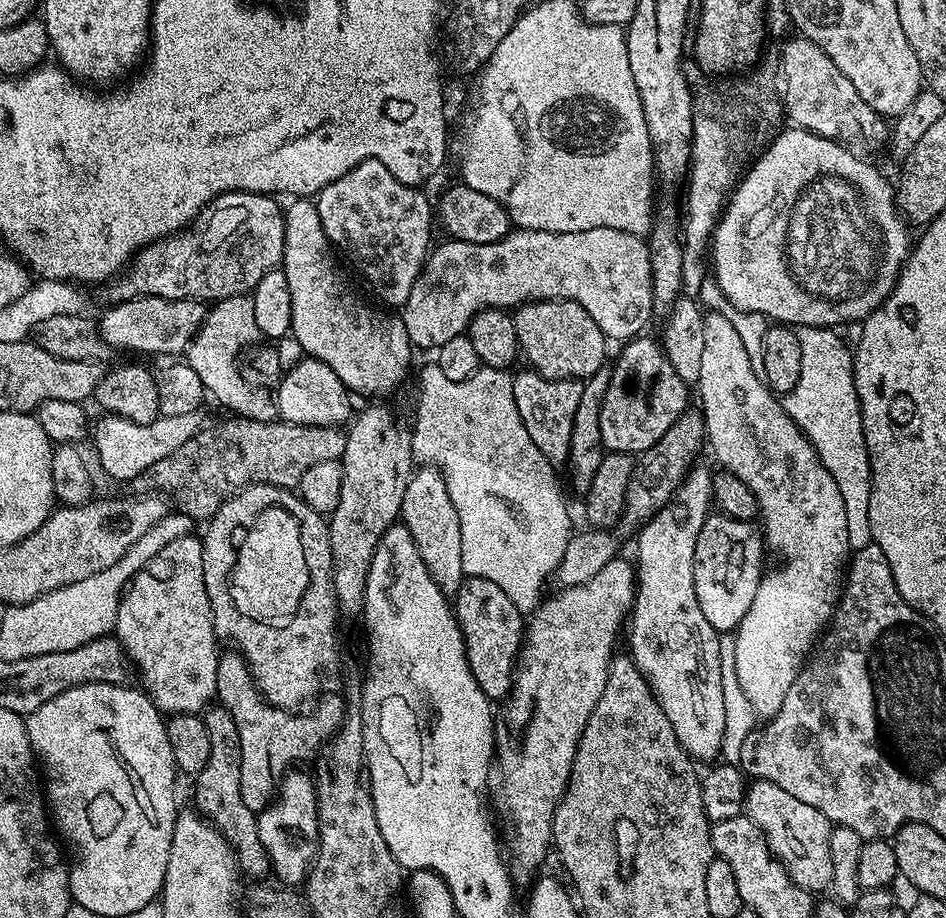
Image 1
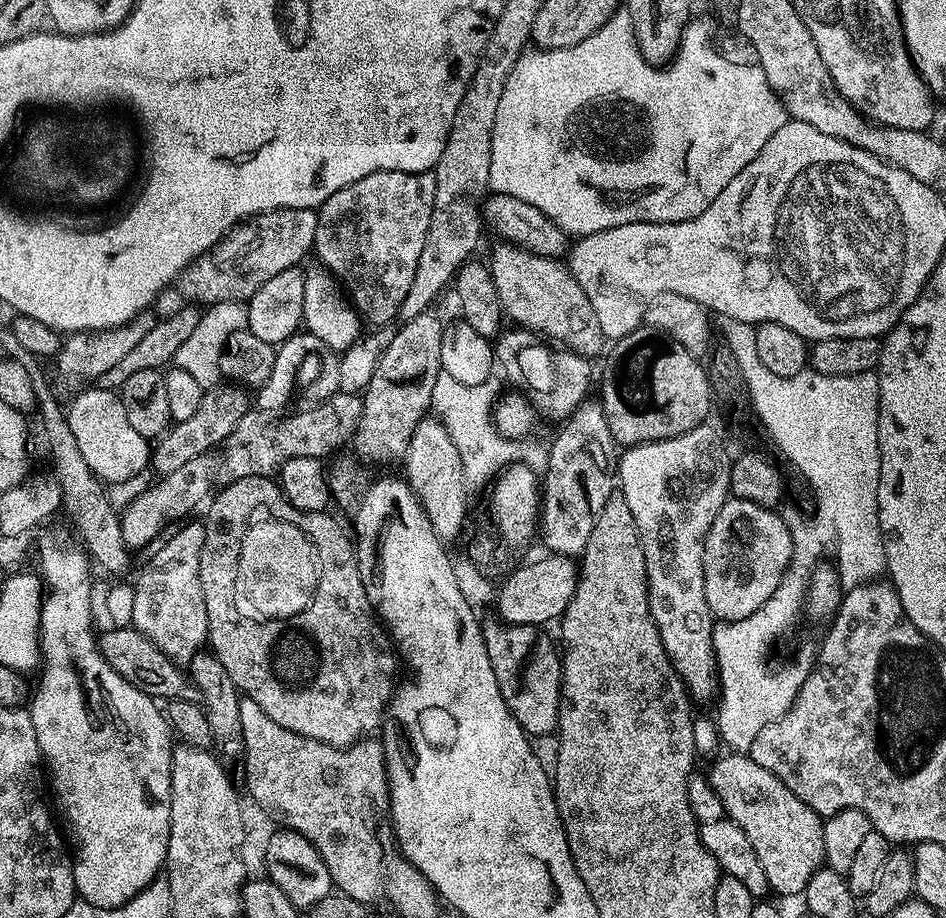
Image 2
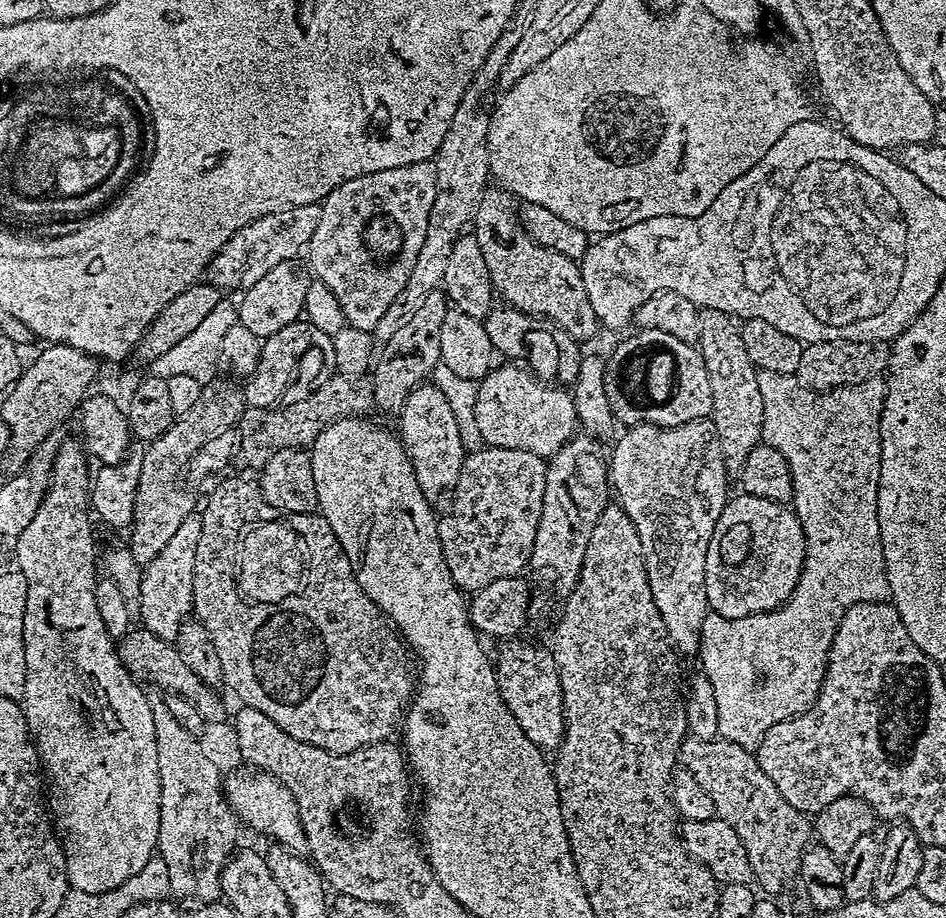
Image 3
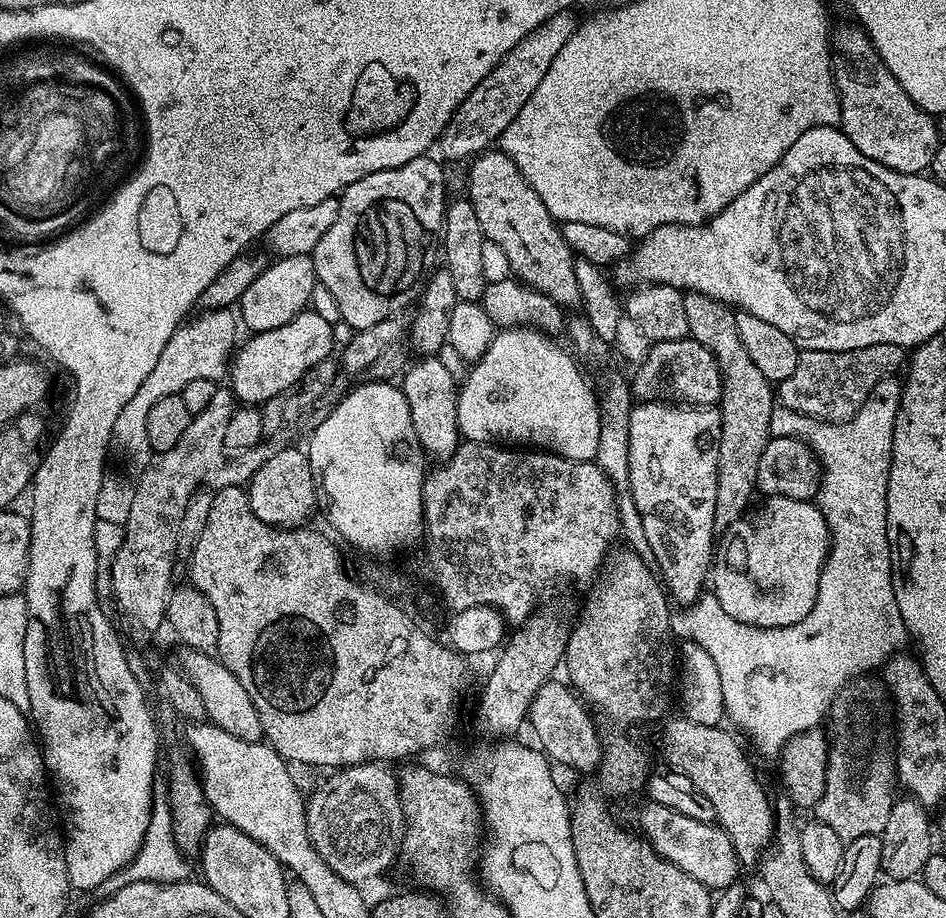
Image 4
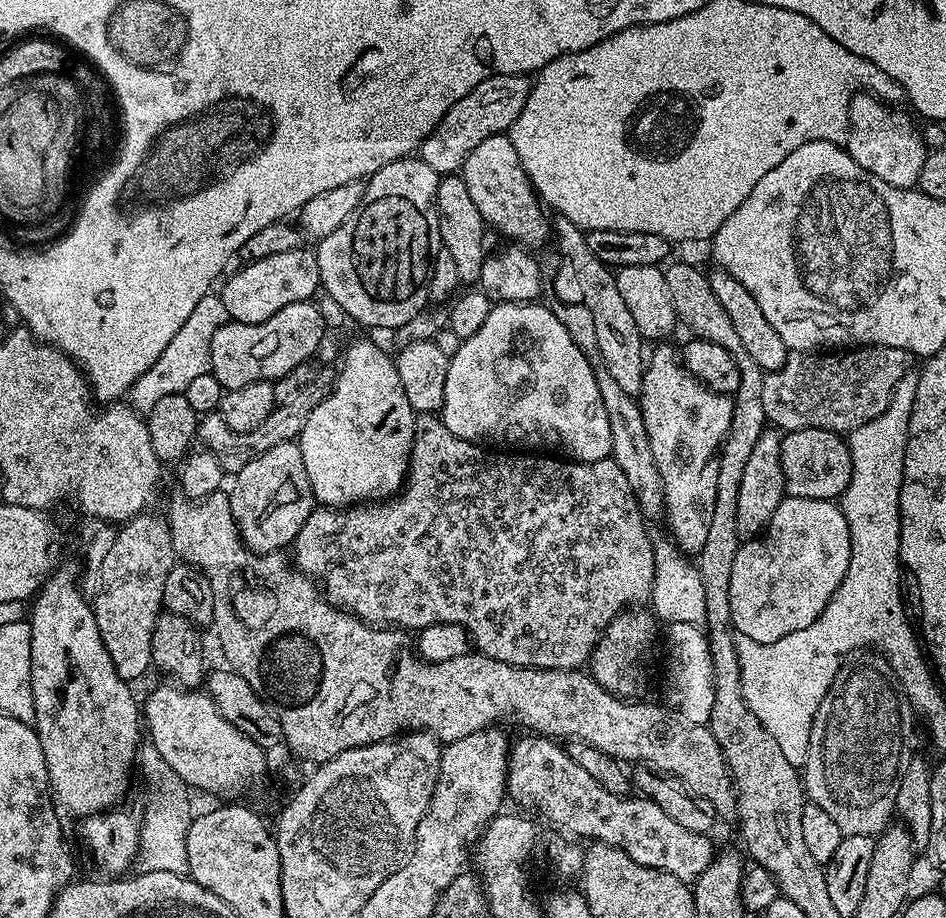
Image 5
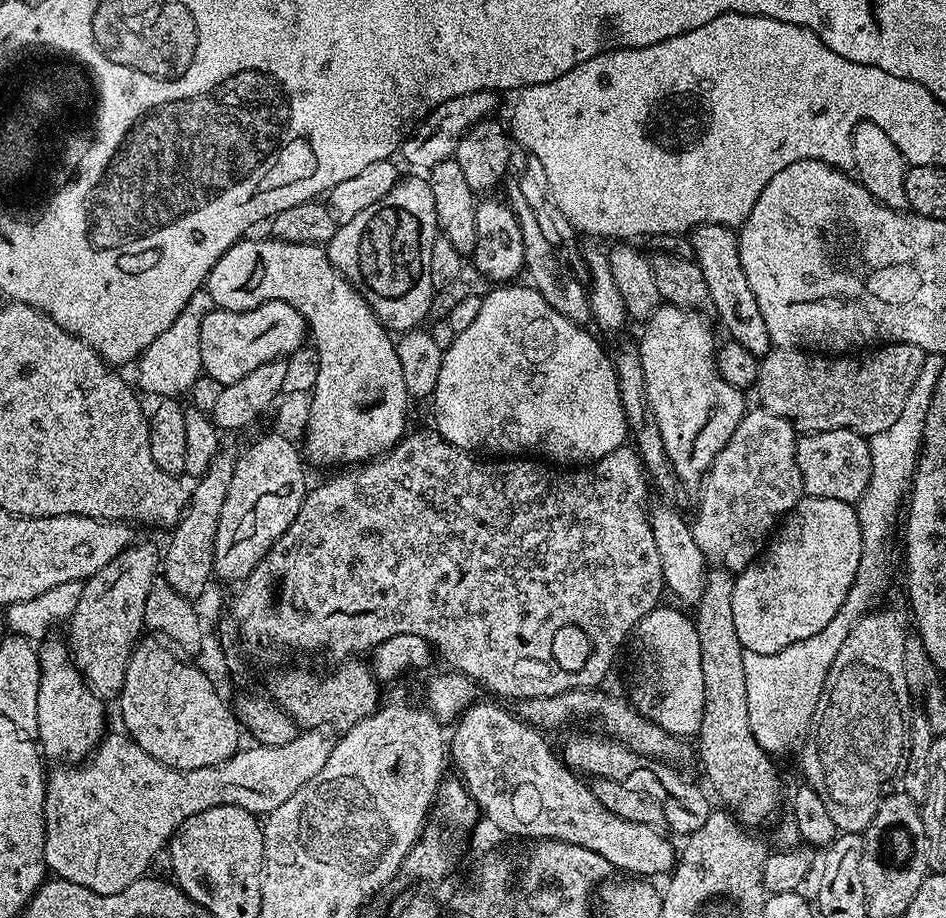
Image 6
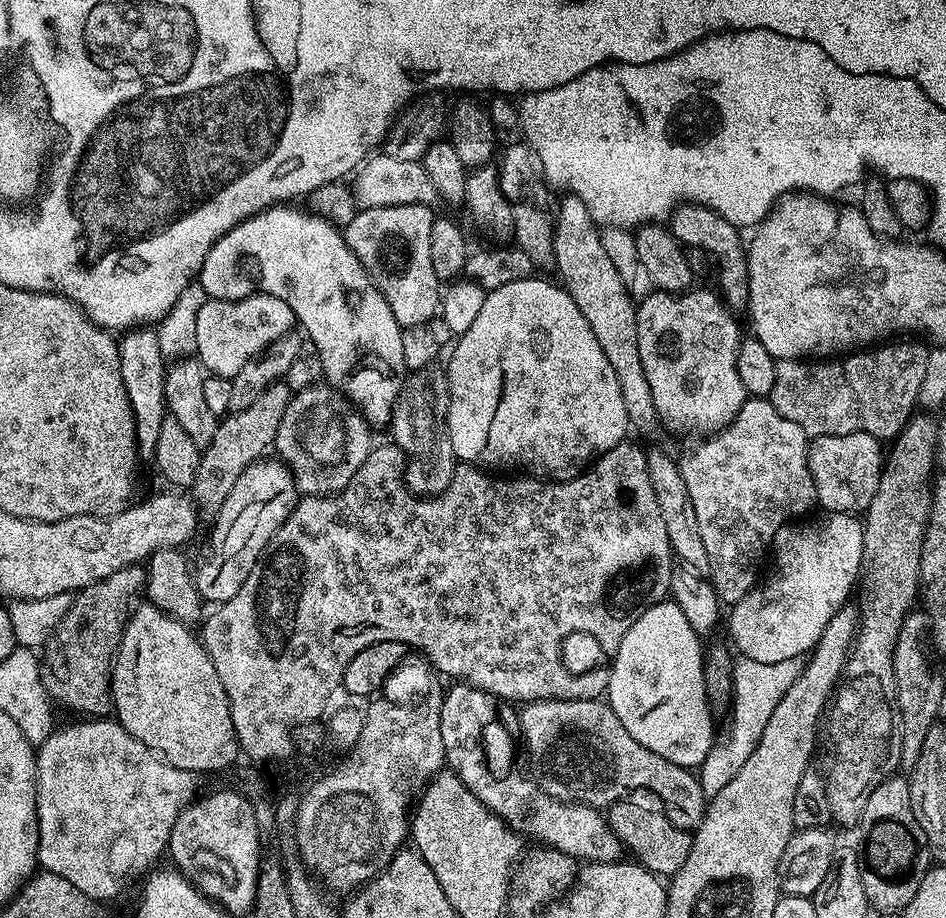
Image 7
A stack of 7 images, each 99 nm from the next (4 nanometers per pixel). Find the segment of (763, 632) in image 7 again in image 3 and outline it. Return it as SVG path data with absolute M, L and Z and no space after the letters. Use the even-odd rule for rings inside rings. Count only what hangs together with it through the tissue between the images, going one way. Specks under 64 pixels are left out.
M743 494L733 495L728 503L724 505L722 514L718 518L718 526L714 526L714 534L710 538L710 550L706 550L706 598L708 599L709 609L715 615L722 618L746 618L754 614L762 614L763 612L775 612L776 609L783 606L786 601L794 594L794 586L798 586L798 578L802 574L802 566L806 558L806 538L802 530L802 522L798 522L795 512L791 507L779 504L778 502L770 502L766 498L754 498L753 496L745 496Z

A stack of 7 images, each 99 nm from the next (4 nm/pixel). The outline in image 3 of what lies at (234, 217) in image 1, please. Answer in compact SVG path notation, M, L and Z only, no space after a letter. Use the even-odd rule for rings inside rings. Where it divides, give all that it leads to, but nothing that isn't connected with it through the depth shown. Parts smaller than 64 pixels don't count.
M307 204L283 208L274 214L266 214L262 218L252 220L208 263L207 279L215 288L220 289L221 293L243 293L245 288L254 286L258 278L270 274L274 266L295 261L295 256L299 252L301 255L307 249L310 238L314 238L314 230L318 230L318 222L321 219L320 204Z

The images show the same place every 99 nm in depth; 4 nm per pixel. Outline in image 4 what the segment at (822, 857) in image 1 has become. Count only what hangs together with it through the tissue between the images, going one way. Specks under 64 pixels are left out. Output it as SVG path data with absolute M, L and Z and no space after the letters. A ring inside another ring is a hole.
M683 718L670 720L660 732L660 748L668 763L665 765L686 774L686 778L690 778L690 782L694 782L694 786L706 794L706 799L714 805L715 823L724 828L726 834L730 834L730 842L734 842L734 854L740 859L741 865L745 869L755 869L762 853L771 845L776 831L773 801L768 801L739 742L724 726L698 726L698 722Z

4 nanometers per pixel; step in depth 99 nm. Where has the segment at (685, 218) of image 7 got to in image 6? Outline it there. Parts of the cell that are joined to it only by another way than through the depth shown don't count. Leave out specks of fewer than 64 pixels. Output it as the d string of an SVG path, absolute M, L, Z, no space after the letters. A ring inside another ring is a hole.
M700 224L691 229L690 239L695 261L706 277L708 299L711 307L716 307L716 316L721 326L728 331L727 339L738 342L738 346L746 346L750 354L763 358L767 352L772 351L774 345L770 330L766 330L766 318L762 318L762 306L758 306L758 298L754 298L750 282L746 282L737 233L724 224Z

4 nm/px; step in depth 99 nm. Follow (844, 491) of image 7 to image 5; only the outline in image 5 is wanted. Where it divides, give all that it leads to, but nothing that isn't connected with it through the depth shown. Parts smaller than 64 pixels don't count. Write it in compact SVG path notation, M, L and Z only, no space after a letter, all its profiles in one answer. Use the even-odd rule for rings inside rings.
M807 428L784 432L780 437L780 457L784 475L784 491L794 498L818 498L835 501L852 477L852 459L848 441L839 432Z

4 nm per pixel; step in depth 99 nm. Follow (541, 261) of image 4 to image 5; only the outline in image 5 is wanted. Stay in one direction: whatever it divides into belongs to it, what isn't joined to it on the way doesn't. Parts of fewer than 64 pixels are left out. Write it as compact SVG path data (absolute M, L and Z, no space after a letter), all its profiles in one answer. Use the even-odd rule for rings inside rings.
M511 135L488 137L470 150L464 160L462 175L474 206L478 206L478 214L482 214L485 225L491 231L493 228L501 232L508 239L505 241L516 246L544 244L547 240L549 243L549 217L544 217L542 201L528 181L526 170L522 170L522 162L518 162L518 150L514 150Z

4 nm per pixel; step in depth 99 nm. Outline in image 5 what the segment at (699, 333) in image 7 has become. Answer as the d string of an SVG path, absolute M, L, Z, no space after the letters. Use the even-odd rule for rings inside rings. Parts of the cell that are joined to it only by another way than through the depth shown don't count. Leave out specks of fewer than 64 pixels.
M660 342L655 345L656 348L646 360L644 369L644 377L642 378L641 392L638 397L640 413L642 414L642 422L646 426L646 434L648 435L648 443L650 451L654 454L654 462L657 463L658 473L661 474L662 486L664 487L664 513L663 519L668 519L668 528L672 531L671 539L674 541L677 549L684 554L695 554L702 550L703 544L706 542L706 534L710 531L710 521L714 518L714 502L718 494L718 457L720 449L724 447L724 439L728 436L730 430L730 418L732 417L732 396L723 396L721 392L710 390L702 381L695 380L694 377L684 369L681 357L674 349L668 345L668 342Z

